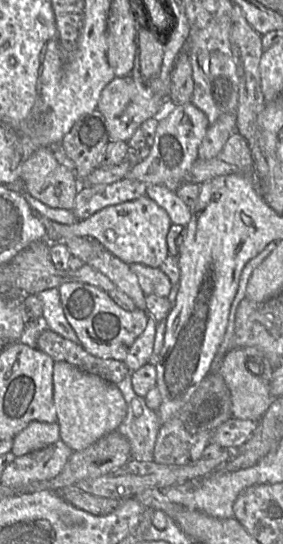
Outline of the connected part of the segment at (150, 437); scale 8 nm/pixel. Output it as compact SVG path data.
M131 373L117 384L126 402L126 417L118 431L127 438L131 447L131 460L142 462L154 460L154 448L161 425L157 411L150 409L144 397L136 394L132 387Z

